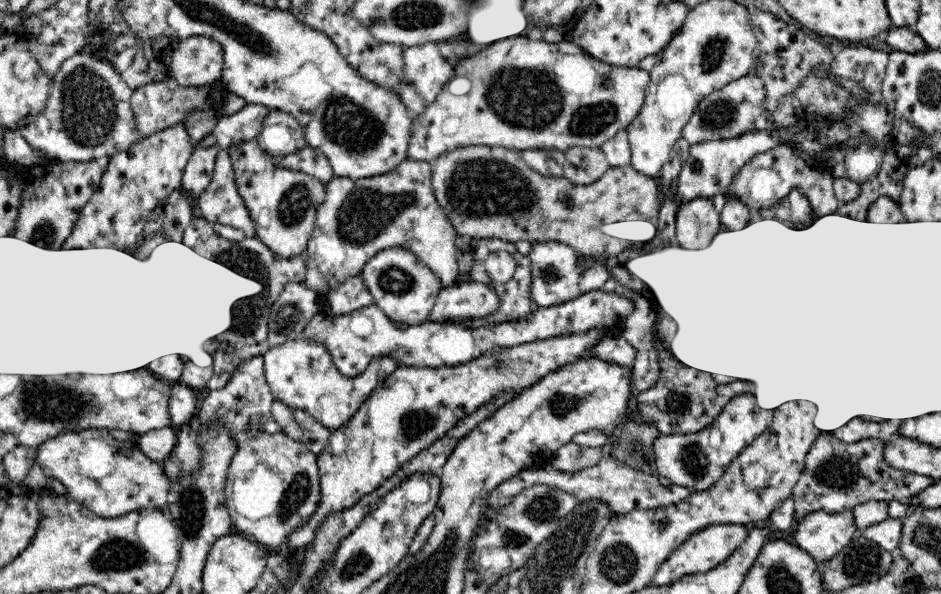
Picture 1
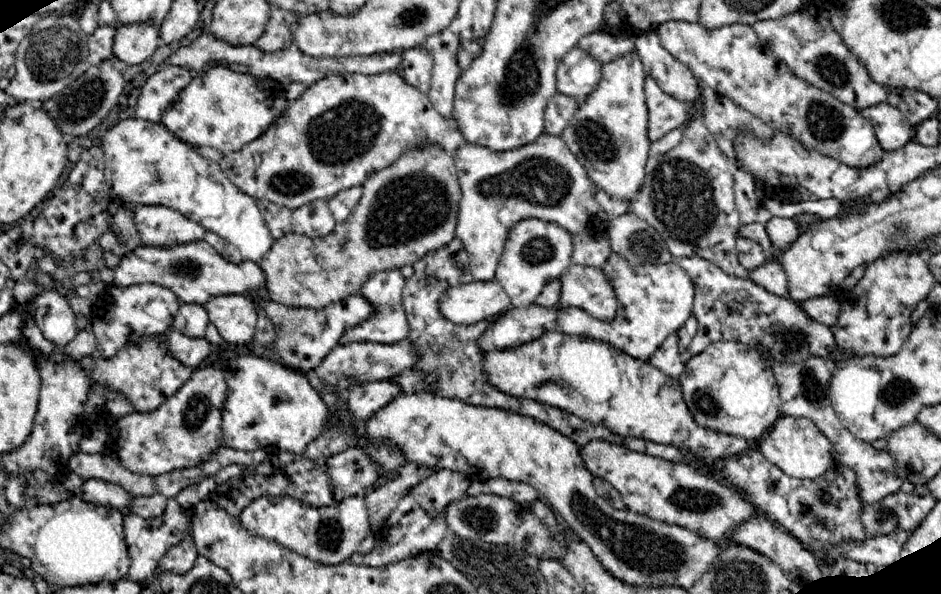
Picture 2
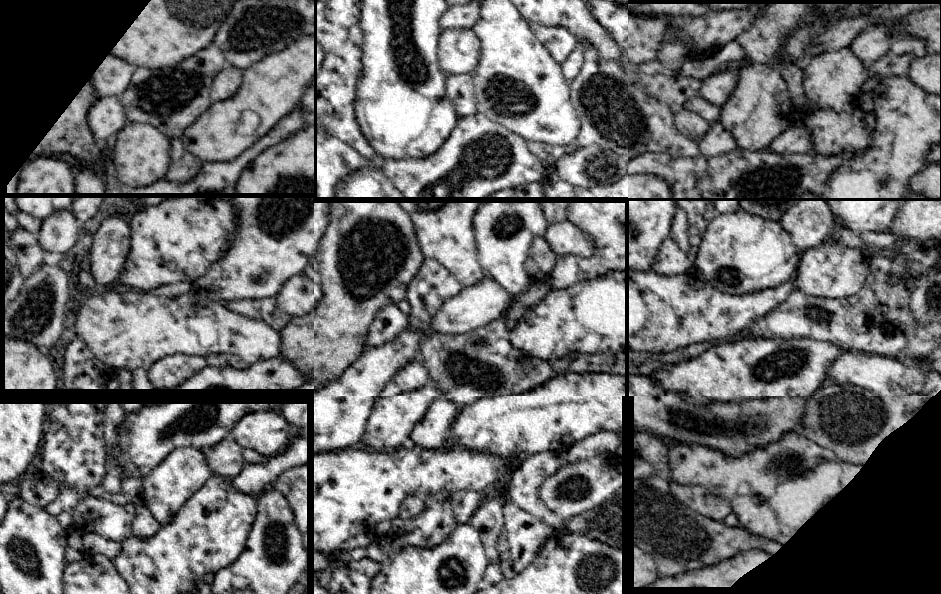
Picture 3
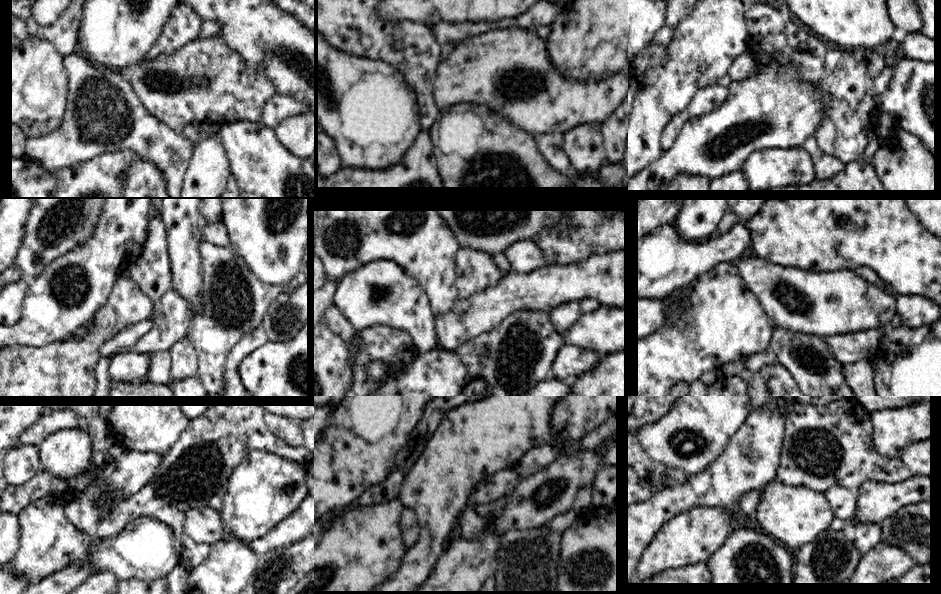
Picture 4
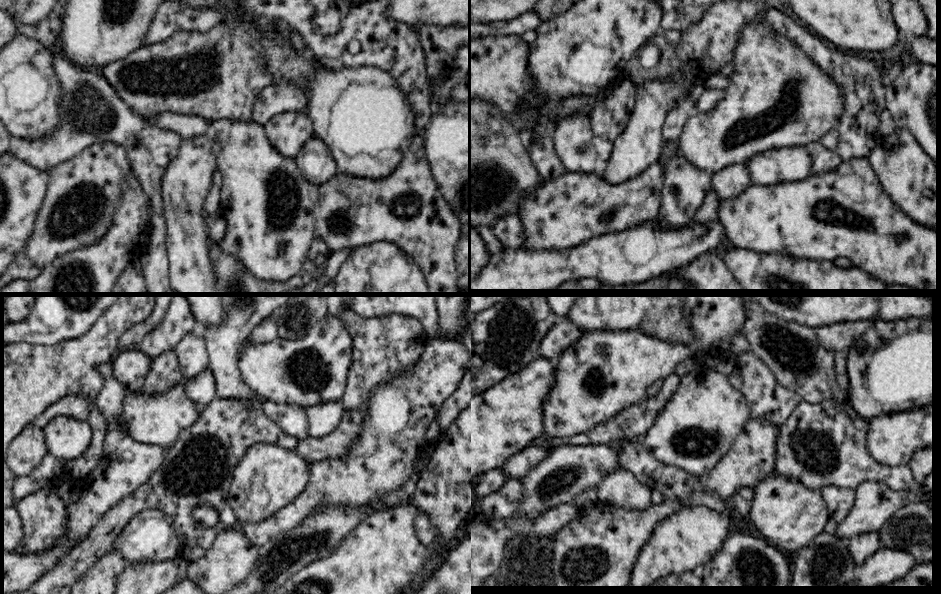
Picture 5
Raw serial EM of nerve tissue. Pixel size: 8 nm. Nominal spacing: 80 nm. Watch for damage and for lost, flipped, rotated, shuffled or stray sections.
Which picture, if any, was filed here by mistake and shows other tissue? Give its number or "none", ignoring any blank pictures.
none

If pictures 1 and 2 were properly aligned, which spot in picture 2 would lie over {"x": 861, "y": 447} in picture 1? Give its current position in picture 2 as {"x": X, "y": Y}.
{"x": 171, "y": 590}

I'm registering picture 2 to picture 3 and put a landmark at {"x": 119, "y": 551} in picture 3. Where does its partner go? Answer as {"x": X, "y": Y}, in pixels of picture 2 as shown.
{"x": 50, "y": 347}

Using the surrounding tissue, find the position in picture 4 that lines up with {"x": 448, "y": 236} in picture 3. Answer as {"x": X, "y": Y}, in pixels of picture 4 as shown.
{"x": 427, "y": 253}

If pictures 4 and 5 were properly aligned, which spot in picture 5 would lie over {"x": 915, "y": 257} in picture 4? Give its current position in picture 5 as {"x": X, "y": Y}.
{"x": 899, "y": 246}

